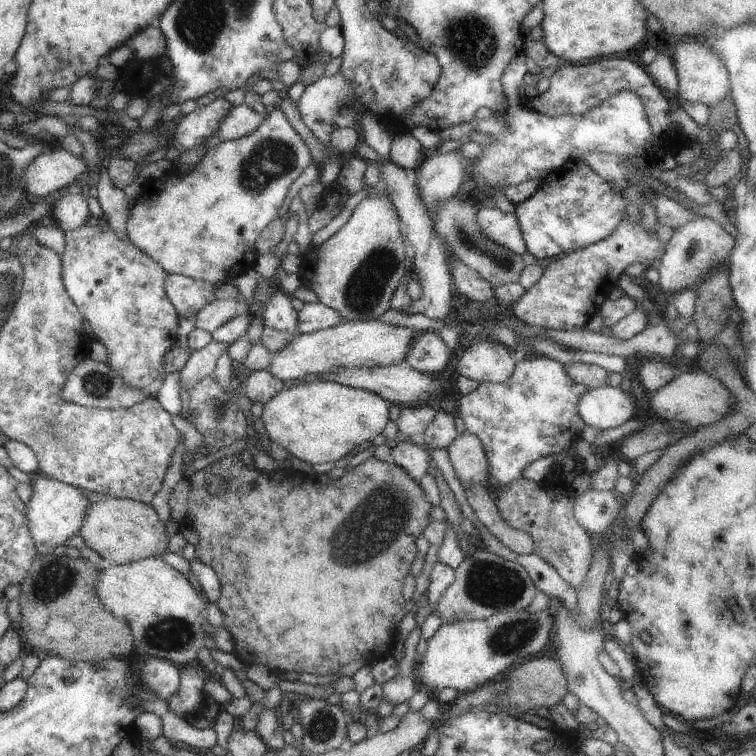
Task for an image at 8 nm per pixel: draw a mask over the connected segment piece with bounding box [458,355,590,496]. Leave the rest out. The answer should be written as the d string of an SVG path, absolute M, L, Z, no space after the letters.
M548 356L517 357L514 372L506 382L480 382L478 388L460 397L458 414L464 421L466 432L476 434L482 442L488 458L488 488L492 496L510 482L522 477L526 466L549 454L563 455L580 440L580 432L586 428L584 420L578 414L578 403L582 396L590 392L590 386L572 380L566 367Z

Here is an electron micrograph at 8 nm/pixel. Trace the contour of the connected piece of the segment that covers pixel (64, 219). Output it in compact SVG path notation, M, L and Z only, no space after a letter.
M79 191L68 192L60 200L56 200L52 206L52 214L63 232L84 226L91 215L85 196Z

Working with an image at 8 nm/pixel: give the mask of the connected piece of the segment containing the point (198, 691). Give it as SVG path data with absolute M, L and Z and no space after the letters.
M198 663L180 665L180 686L178 686L178 692L172 694L167 700L168 708L172 714L177 714L180 718L189 720L192 717L198 717L212 712L213 706L209 702L206 692L203 690L205 683L204 676L202 675L205 671Z

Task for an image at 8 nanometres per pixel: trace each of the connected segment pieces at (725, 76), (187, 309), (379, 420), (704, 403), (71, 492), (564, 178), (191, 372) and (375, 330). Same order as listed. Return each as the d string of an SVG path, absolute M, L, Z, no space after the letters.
M690 40L690 42L676 43L674 48L674 68L678 79L678 96L681 101L692 101L708 106L724 100L724 96L730 95L729 72L722 58L704 42Z
M168 273L164 282L166 296L178 311L179 318L194 318L201 308L215 299L215 288L209 282L174 273Z
M317 381L317 382L305 382L304 384L300 384L298 386L292 386L290 388L283 388L280 392L277 392L272 398L269 398L265 403L257 409L257 414L262 418L262 424L264 424L264 430L266 430L266 434L268 434L268 440L272 442L272 444L276 444L276 446L280 446L280 448L284 448L286 452L288 452L288 456L294 458L298 458L298 460L302 460L302 462L308 462L308 464L322 464L324 462L334 462L339 463L343 457L350 457L352 454L356 453L359 449L362 449L364 446L368 445L378 434L384 430L384 427L390 421L389 418L389 409L391 403L388 402L382 396L378 396L378 394L374 394L374 392L349 387L346 385L341 385L332 381Z
M692 365L685 366L680 376L670 384L649 394L647 401L652 412L662 421L680 420L697 426L716 426L726 414L730 414L734 406L734 396L728 386L724 386L724 382Z
M39 473L32 477L31 486L32 496L24 505L26 524L28 524L28 530L30 530L30 536L32 536L37 552L52 554L58 545L64 545L68 538L74 537L80 532L80 528L84 524L86 508L92 502L82 493L82 488Z
M579 159L543 176L537 191L514 212L528 252L540 260L554 258L610 236L627 215L626 198L612 187Z
M210 341L204 348L197 351L191 351L191 354L181 369L179 378L179 390L192 388L194 384L202 382L206 376L210 376L216 368L216 363L220 354L228 350L231 344L222 344L222 342Z
M341 321L337 325L309 333L296 333L278 352L271 354L266 370L280 379L298 380L308 374L326 374L336 368L375 367L398 364L406 360L417 331L375 321Z

